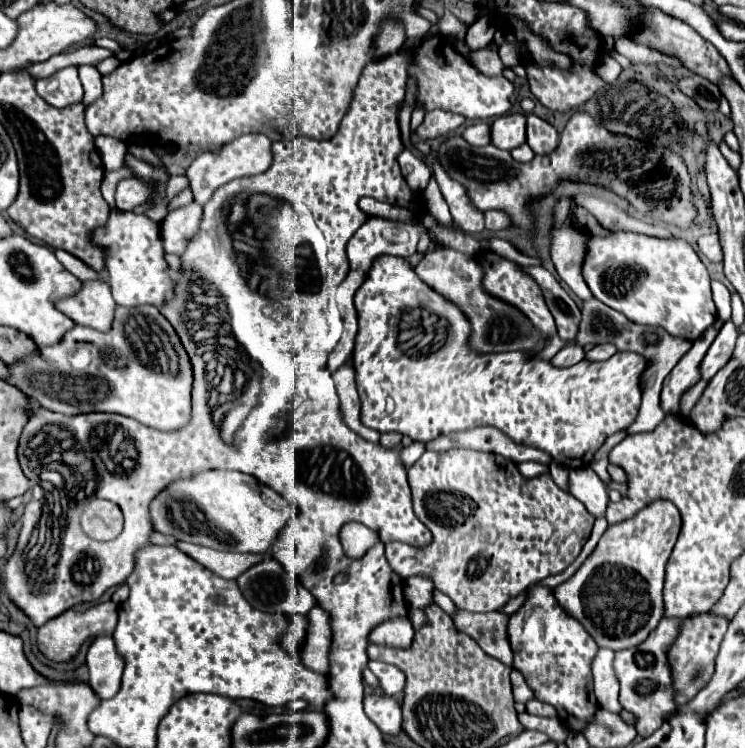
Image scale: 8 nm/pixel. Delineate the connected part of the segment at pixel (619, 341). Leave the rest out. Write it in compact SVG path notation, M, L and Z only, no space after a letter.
M594 297L584 301L582 321L580 321L580 327L578 327L576 341L580 341L582 347L586 347L588 341L594 343L594 345L596 343L612 343L612 345L618 347L618 351L638 351L642 357L648 359L648 369L642 375L642 407L640 407L640 413L638 413L636 421L626 429L626 433L636 435L636 433L652 431L664 419L664 411L660 407L662 381L672 371L672 367L690 351L692 343L686 341L686 339L674 339L672 335L666 335L666 331L662 331L660 327L636 325L636 323L628 321L624 315L620 315L618 311L608 309L604 303L600 303Z

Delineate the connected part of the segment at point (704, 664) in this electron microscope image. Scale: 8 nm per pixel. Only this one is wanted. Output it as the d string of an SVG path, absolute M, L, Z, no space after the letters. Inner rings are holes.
M710 611L706 613L696 613L690 615L686 619L682 619L680 623L680 631L678 637L674 639L674 643L668 649L668 663L672 669L672 677L674 677L674 703L676 705L686 705L690 703L698 691L702 691L712 675L714 675L714 663L716 663L716 655L722 643L722 637L728 629L728 619L714 615Z

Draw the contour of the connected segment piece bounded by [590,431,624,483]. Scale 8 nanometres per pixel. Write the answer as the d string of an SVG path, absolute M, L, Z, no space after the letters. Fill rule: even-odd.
M620 431L620 433L616 433L616 435L612 435L610 439L606 439L606 441L602 443L602 447L600 447L600 453L596 453L596 455L594 455L594 459L592 459L592 465L590 465L590 467L596 471L596 475L598 475L604 483L610 483L610 477L606 475L608 455L610 455L612 447L616 447L622 439L624 439L624 437L622 437L622 431Z

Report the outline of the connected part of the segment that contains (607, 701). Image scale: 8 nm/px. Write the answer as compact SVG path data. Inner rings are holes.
M598 649L596 659L592 661L592 677L594 677L594 695L598 703L602 703L602 709L618 713L622 709L618 701L618 679L612 669L614 651L610 649Z

